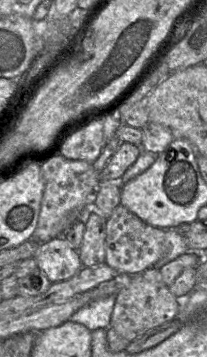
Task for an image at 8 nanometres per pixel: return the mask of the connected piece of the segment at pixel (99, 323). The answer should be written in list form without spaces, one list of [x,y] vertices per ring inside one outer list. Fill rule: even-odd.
[[[110,295],[92,301],[77,310],[70,317],[70,321],[84,325],[91,332],[96,329],[108,329],[110,327],[115,299],[116,295]]]

